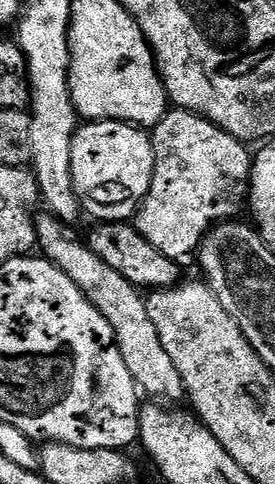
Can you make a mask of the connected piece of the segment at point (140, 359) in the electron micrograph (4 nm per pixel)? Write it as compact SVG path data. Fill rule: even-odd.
M42 213L34 215L38 253L61 268L65 276L69 276L69 280L73 280L73 284L81 288L81 292L94 304L97 312L101 312L101 316L109 320L109 328L113 328L115 343L121 352L121 358L125 360L125 368L129 368L140 391L144 395L152 394L155 397L152 399L155 400L177 403L175 401L179 397L182 399L185 394L181 372L177 372L177 364L173 364L169 352L165 352L165 347L161 345L161 336L157 336L157 328L149 317L147 300L140 287L125 280L125 276L117 272L117 268L109 268L109 264L105 264L105 260L101 260L101 256L93 252L93 248L87 245L81 234L79 238L74 225L62 222L50 213Z

